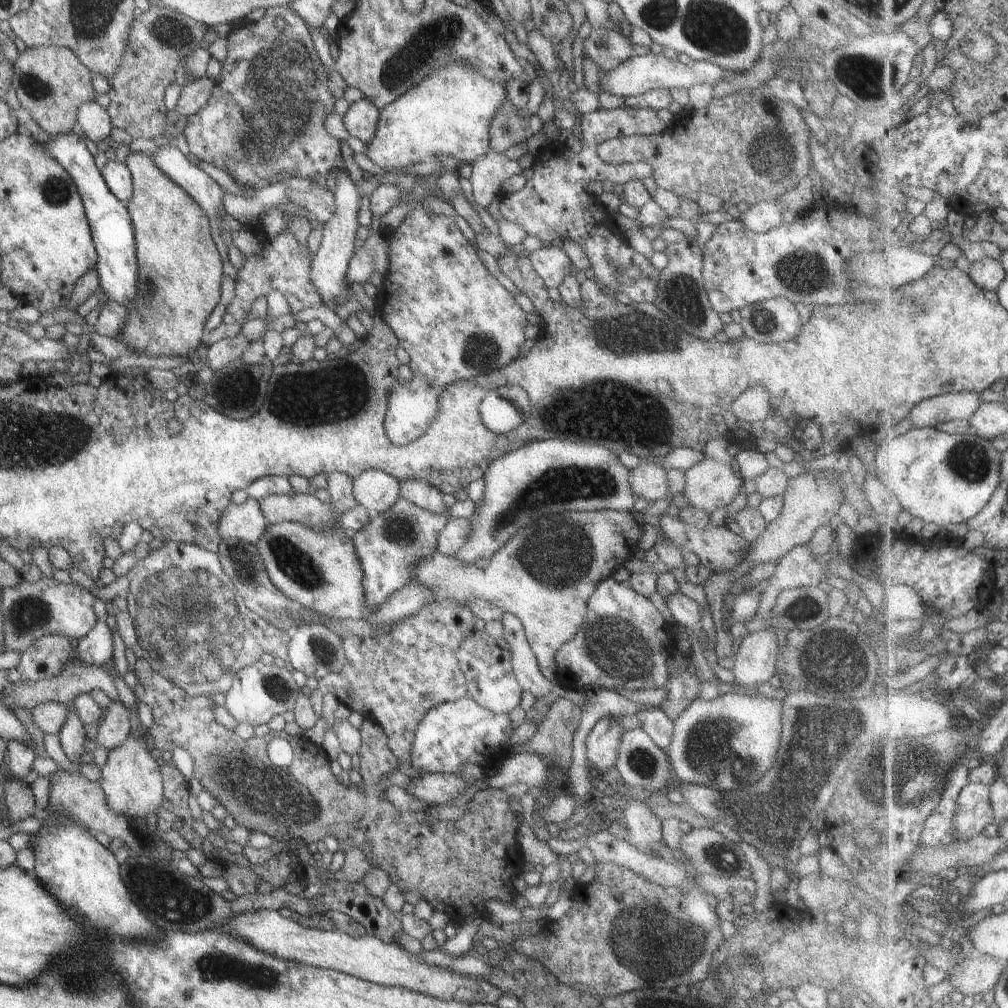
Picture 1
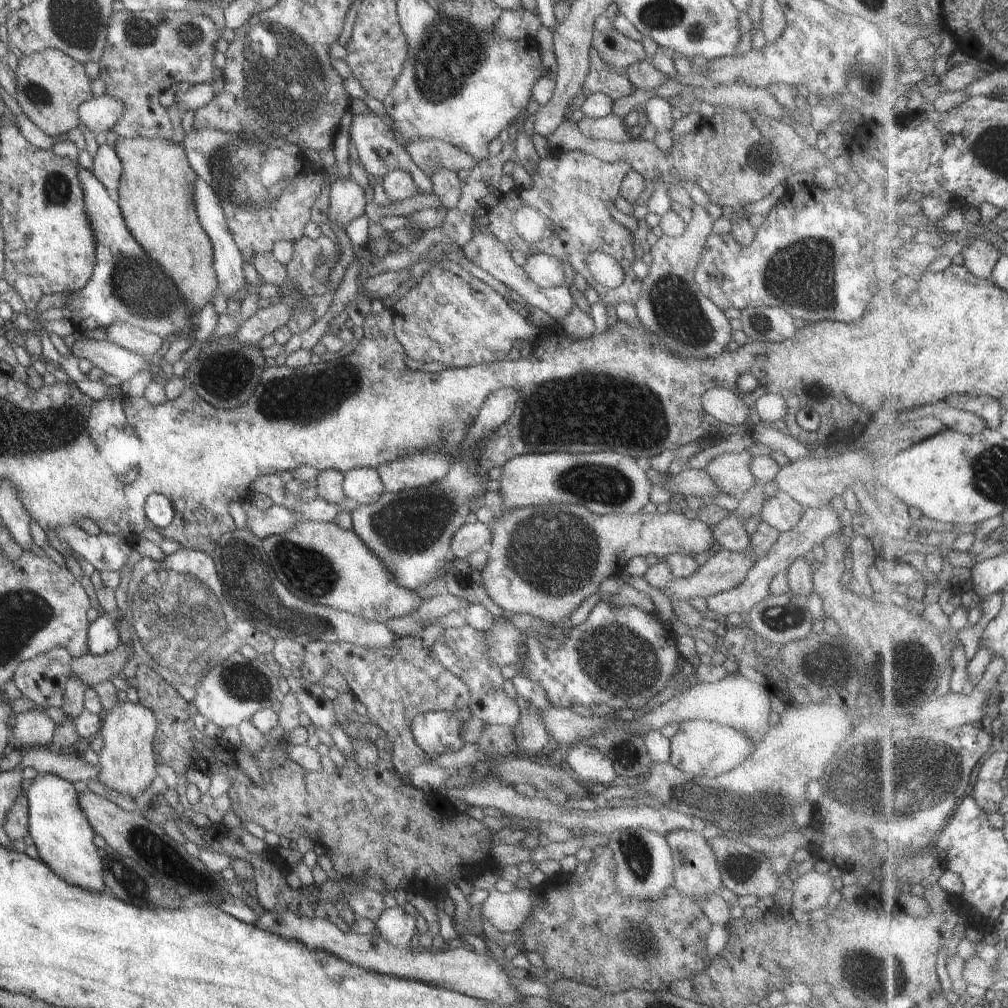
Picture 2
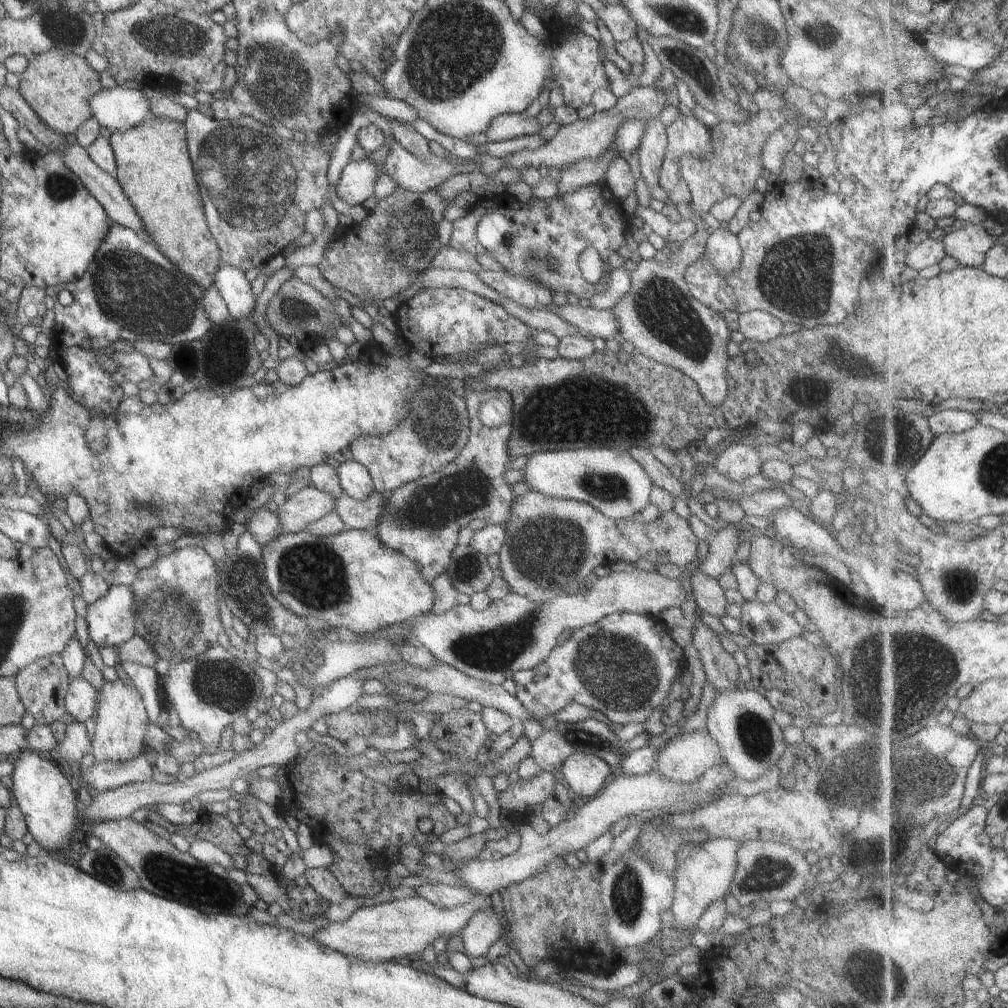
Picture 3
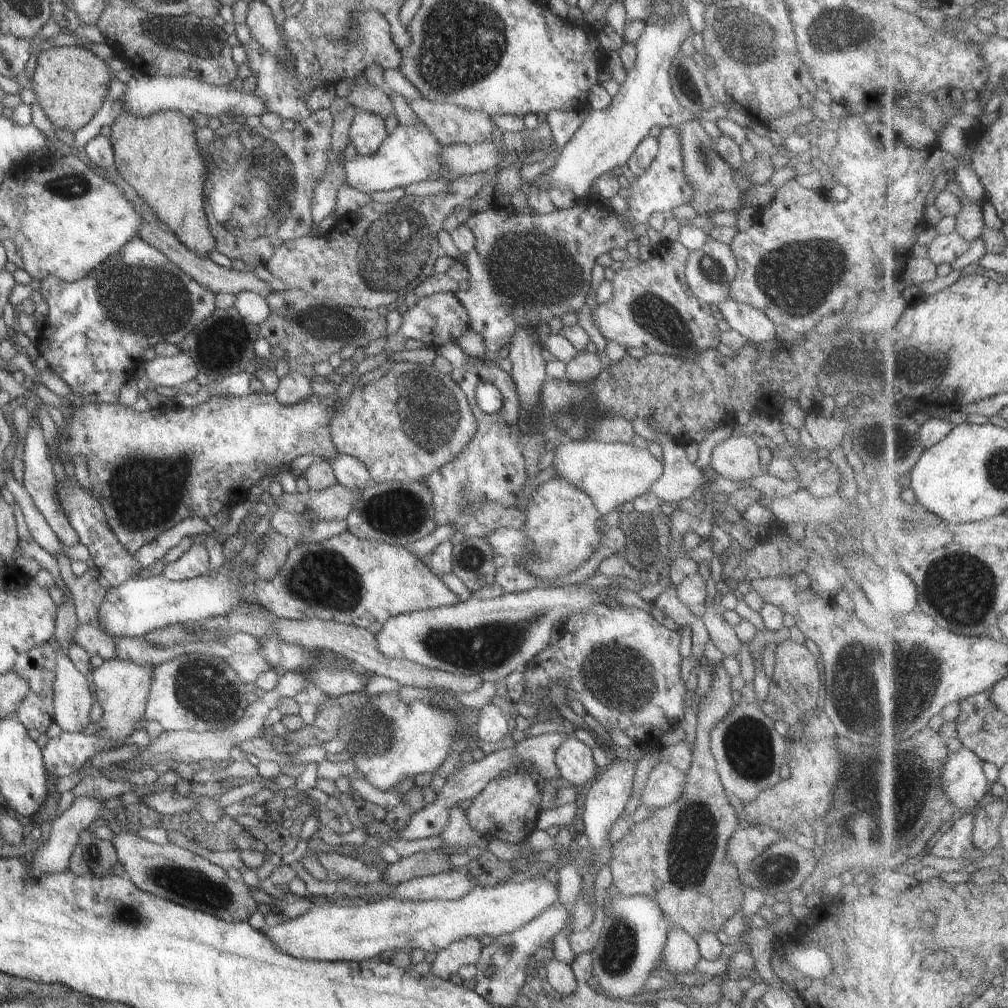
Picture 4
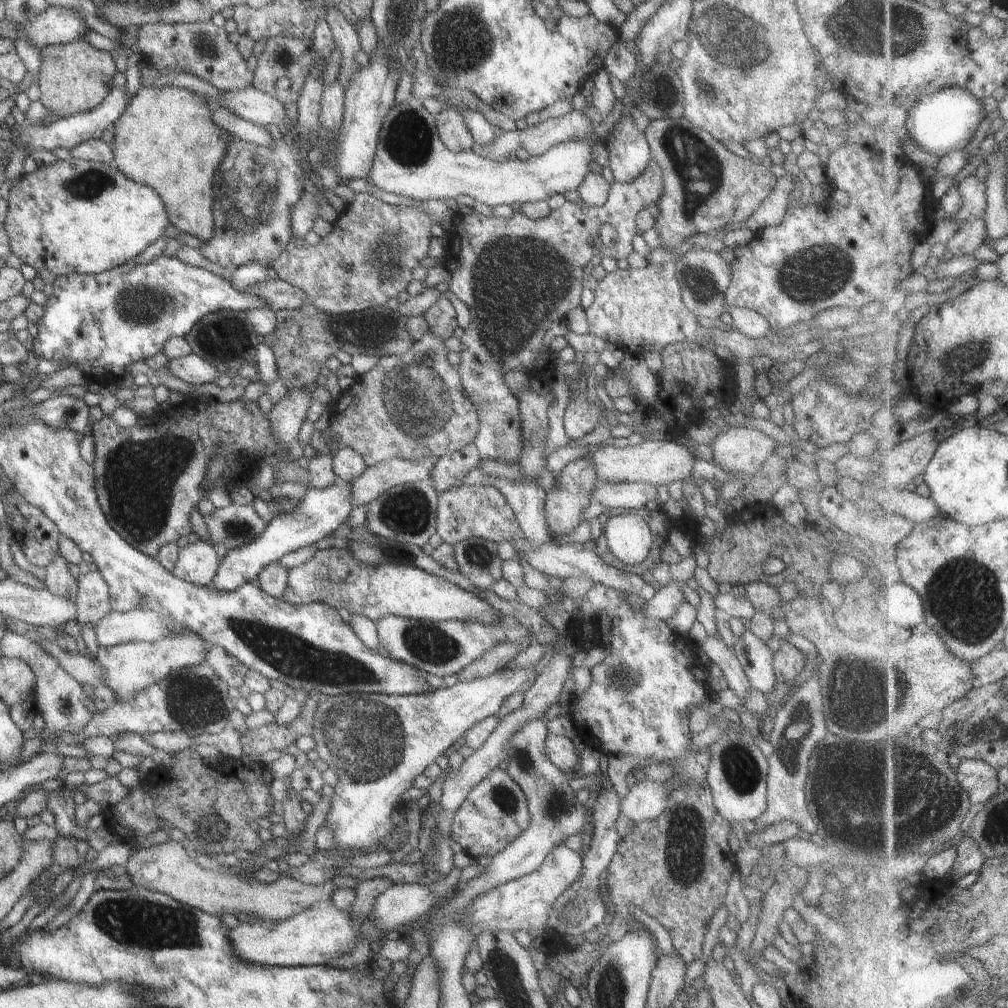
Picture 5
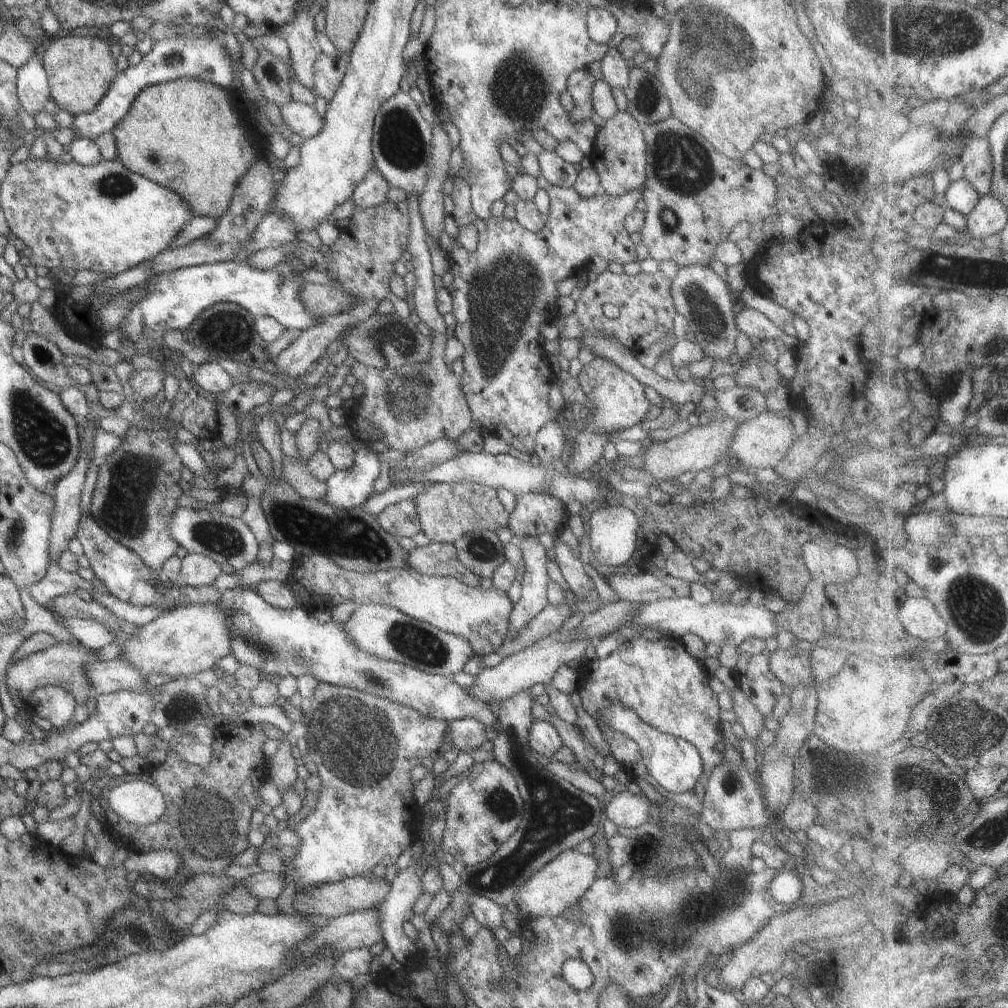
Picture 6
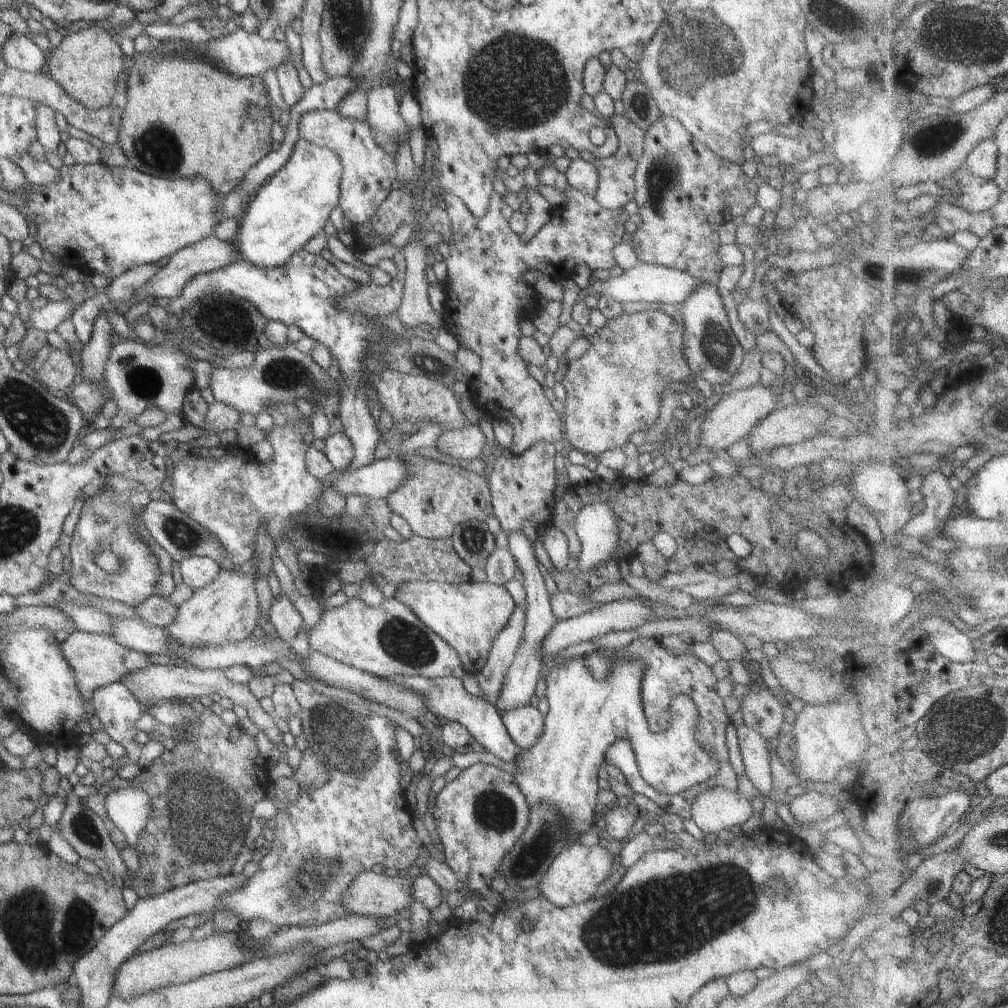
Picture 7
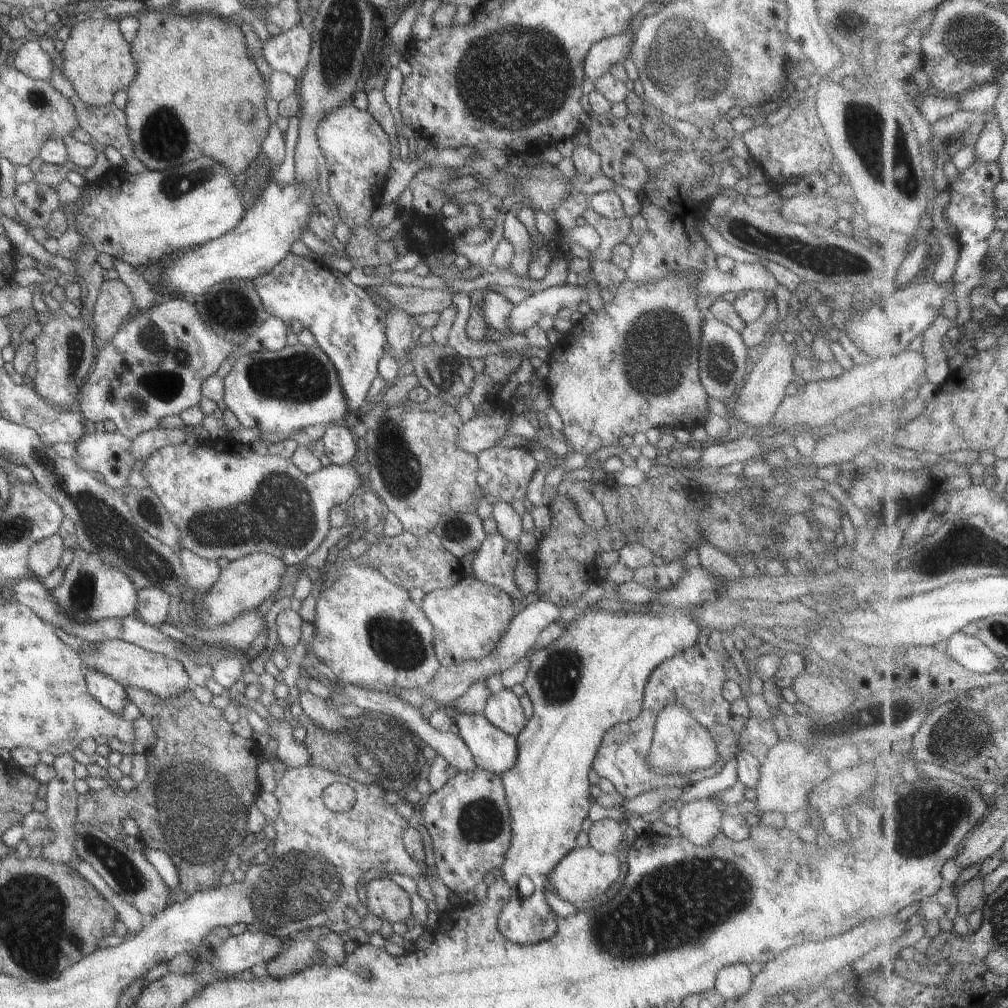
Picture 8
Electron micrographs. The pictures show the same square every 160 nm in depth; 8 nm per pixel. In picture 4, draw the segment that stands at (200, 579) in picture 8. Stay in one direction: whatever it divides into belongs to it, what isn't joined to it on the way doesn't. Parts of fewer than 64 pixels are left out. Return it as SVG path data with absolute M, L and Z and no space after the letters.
M193 543L177 560L163 566L158 576L169 581L188 580L208 572L209 556L203 544Z

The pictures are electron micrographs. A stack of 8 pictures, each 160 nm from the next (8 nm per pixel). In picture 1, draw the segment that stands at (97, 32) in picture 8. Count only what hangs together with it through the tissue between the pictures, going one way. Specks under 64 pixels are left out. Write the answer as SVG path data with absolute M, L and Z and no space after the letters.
M41 45L19 49L12 62L11 80L21 116L32 118L47 134L60 135L75 130L77 108L96 96L91 87L91 75L69 48Z

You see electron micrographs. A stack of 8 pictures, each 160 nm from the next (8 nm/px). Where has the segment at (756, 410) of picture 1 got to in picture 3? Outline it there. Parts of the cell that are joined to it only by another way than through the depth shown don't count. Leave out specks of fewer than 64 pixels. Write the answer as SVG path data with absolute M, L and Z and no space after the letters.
M694 218L694 224L693 236L683 241L665 241L651 258L636 263L635 269L629 272L629 288L611 308L596 310L578 303L563 306L550 303L545 311L577 328L580 335L591 334L619 344L628 342L639 355L683 372L697 386L700 401L706 406L717 406L727 394L724 370L730 330L721 313L693 300L683 281L685 268L699 259L708 236L707 225L701 219Z

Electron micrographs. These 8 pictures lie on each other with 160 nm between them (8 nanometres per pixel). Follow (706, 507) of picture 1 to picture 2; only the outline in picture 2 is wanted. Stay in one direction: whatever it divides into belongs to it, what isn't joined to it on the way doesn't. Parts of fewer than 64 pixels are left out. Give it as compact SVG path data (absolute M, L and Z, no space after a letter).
M753 450L719 453L705 466L704 471L719 494L740 498L754 483L748 464Z

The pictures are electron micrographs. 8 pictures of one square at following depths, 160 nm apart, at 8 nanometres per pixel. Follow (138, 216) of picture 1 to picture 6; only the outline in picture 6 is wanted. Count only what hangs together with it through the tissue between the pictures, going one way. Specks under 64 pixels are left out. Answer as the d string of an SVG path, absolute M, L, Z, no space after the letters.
M173 78L145 86L137 92L125 116L111 128L110 134L116 145L117 159L124 168L181 194L194 216L211 216L215 220L228 209L229 198L247 168L255 162L266 161L268 156L265 134L247 116L233 92L193 78Z

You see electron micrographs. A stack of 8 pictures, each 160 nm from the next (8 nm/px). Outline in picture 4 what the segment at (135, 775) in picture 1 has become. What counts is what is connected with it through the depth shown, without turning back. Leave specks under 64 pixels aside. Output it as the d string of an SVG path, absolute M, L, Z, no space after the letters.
M107 658L91 672L93 694L101 706L103 714L99 718L99 731L97 736L121 744L129 734L134 732L135 722L141 719L146 693L151 684L151 675L154 672L153 664L137 664L133 660L121 658Z

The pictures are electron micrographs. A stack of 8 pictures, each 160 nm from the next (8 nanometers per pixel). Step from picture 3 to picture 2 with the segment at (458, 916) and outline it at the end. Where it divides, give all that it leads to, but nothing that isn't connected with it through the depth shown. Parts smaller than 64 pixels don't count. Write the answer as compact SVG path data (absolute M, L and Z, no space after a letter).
M398 905L385 908L372 922L375 923L378 932L375 935L393 946L411 946L412 937L417 934L415 917Z

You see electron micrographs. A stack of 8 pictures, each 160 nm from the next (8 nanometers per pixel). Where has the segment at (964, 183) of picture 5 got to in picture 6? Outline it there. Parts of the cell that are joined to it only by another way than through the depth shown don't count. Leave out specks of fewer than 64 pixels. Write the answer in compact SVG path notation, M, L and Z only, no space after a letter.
M973 138L965 147L960 161L964 166L964 180L969 180L977 192L985 197L993 188L995 160L988 138Z

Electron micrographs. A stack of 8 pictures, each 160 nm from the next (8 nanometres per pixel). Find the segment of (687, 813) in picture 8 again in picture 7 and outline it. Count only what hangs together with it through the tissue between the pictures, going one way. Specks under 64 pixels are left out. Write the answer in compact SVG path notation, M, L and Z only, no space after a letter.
M707 788L697 794L689 806L689 820L703 834L716 834L738 826L751 817L751 802L725 788Z

